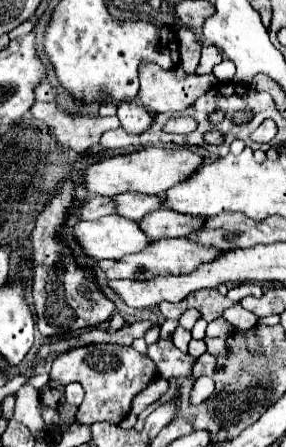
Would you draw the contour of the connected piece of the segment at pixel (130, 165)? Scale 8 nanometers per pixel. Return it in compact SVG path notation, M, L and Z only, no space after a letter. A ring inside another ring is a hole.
M146 147L140 151L134 151L130 155L118 155L110 157L98 163L92 163L84 169L84 181L86 187L96 195L120 195L126 191L138 191L148 195L164 195L168 187L174 187L176 183L184 183L184 179L190 179L190 175L200 169L204 163L204 157L192 151L190 147L182 149L160 149L160 147Z

